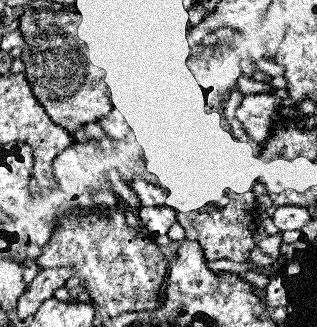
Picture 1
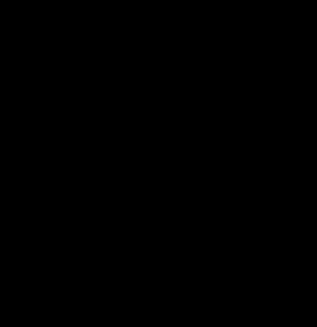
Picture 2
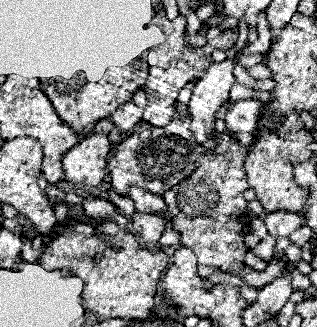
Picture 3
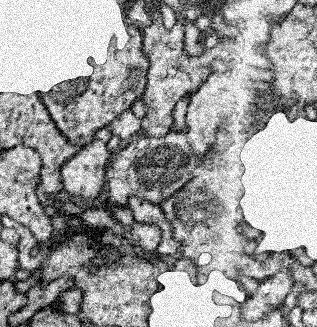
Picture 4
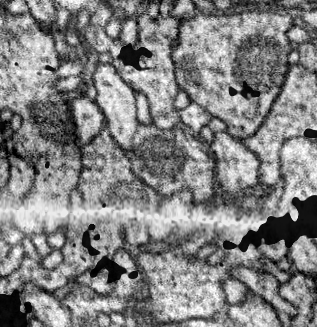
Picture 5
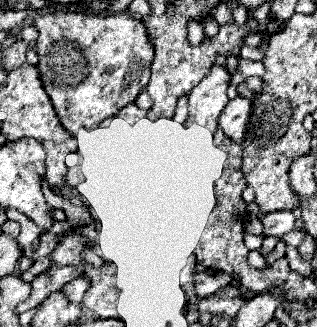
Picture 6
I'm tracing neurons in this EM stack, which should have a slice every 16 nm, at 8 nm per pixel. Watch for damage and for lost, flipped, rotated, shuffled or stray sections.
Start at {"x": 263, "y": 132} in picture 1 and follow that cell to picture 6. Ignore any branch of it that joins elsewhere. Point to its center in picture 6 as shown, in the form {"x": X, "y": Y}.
{"x": 232, "y": 121}

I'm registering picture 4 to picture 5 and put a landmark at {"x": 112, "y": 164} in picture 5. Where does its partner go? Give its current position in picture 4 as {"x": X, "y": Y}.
{"x": 212, "y": 174}

